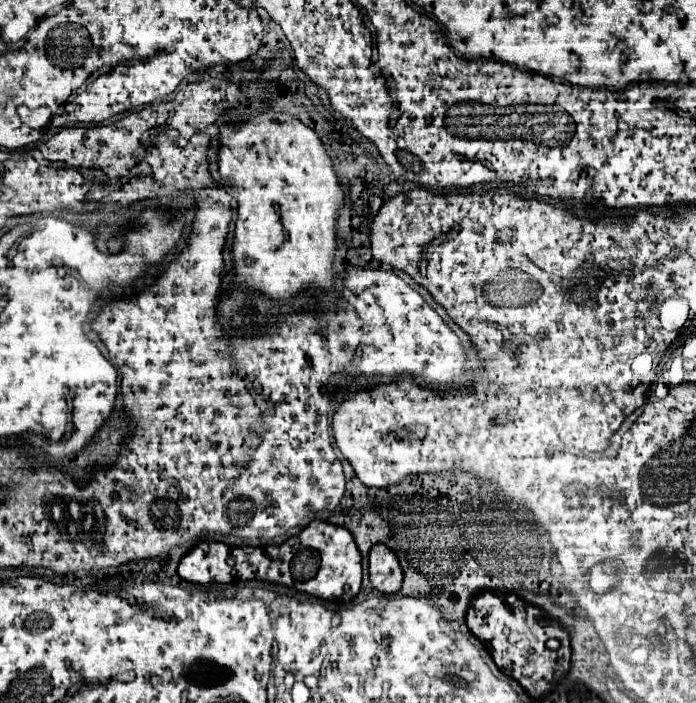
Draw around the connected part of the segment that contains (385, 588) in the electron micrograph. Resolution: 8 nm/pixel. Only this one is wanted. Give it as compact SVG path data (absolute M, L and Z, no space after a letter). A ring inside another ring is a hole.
M375 545L369 553L371 585L381 593L397 593L403 583L403 571L395 553L385 545Z

